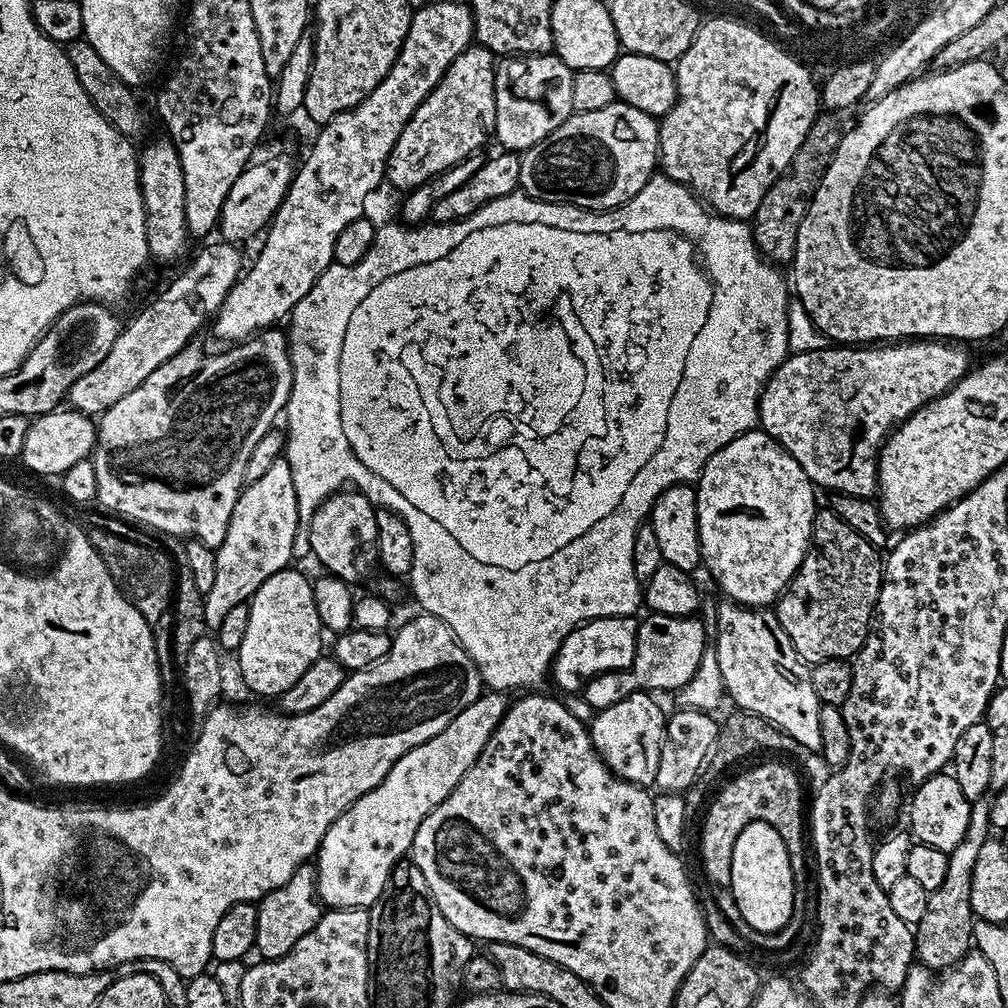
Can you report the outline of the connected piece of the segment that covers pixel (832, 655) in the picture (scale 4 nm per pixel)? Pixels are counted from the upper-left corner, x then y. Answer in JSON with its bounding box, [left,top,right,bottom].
[774,510,882,666]

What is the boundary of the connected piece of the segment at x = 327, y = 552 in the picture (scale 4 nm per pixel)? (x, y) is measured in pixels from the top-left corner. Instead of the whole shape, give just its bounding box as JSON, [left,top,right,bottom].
[308,490,380,585]

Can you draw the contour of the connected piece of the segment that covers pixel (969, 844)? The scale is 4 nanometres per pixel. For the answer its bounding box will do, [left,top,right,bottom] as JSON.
[914,798,993,970]

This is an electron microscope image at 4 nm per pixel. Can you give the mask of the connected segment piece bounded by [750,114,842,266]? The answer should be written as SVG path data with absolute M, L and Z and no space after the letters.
M832 114L817 115L802 146L798 146L798 154L794 154L790 166L777 178L774 186L766 190L766 198L758 202L758 210L750 217L752 240L756 243L756 249L773 265L788 266L792 263L798 226L802 226L802 218L808 213L808 203L812 201L812 195L840 145L842 127L836 120L839 119Z

